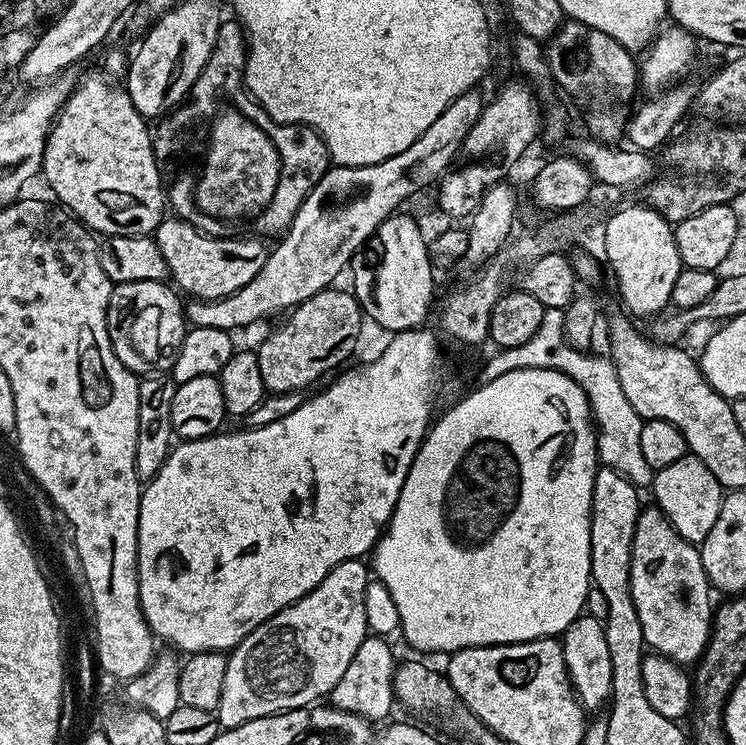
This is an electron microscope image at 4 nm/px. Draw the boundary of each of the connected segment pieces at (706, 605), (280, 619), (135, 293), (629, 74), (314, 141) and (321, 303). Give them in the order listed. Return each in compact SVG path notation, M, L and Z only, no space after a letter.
M655 506L647 508L639 513L630 550L630 594L634 598L634 610L638 610L638 622L642 622L645 645L655 655L670 658L681 666L692 666L704 653L708 633L712 631L714 603L712 604L713 593L710 591L708 575L706 570L702 570L699 547L686 542L686 538L682 538L674 530L662 509Z
M353 558L338 562L338 566L334 566L330 570L330 574L326 574L326 578L322 578L322 582L318 582L318 586L314 586L314 590L310 590L310 594L298 598L298 602L286 606L266 622L257 624L255 628L244 632L244 641L231 649L226 666L226 678L222 681L222 698L215 711L221 729L242 726L242 722L250 722L254 718L263 716L275 716L276 713L288 712L291 708L307 708L323 701L320 699L323 696L325 699L334 690L334 686L338 686L338 678L342 678L342 674L346 674L346 666L350 666L350 662L358 654L358 646L362 646L362 642L370 632L368 629L368 576L370 580L370 568L363 559Z
M164 280L113 287L108 303L108 333L114 354L131 372L164 374L174 366L186 331L184 304L179 298L177 289Z
M565 21L561 23L559 30L551 37L546 44L546 55L548 57L548 69L549 75L555 82L568 94L572 96L580 96L580 100L589 108L590 111L584 116L584 124L588 127L587 135L593 140L599 140L602 144L615 145L617 142L623 141L626 136L626 129L628 126L628 117L630 115L630 108L627 108L624 103L628 104L632 100L632 94L638 90L638 60L633 53L626 51L623 46L618 42L614 42L614 38L610 38L608 34L602 34L598 30L585 26L585 24L578 23L576 21Z
M267 118L259 121L260 129L268 135L270 142L274 142L274 150L278 150L280 159L280 177L278 186L274 186L274 198L263 208L259 216L255 217L254 224L261 237L279 237L288 231L294 222L294 214L298 214L298 206L318 186L320 179L327 174L330 167L326 142L320 134L306 124L279 124L277 120Z
M340 286L324 288L314 298L302 302L297 308L287 313L285 324L280 324L264 341L260 348L255 349L258 358L258 370L262 370L262 382L269 393L282 392L303 393L304 388L311 386L315 380L323 381L327 372L335 373L341 367L340 363L351 354L360 340L360 327L366 324L366 317L360 310L360 303L356 301L351 291L340 289Z

